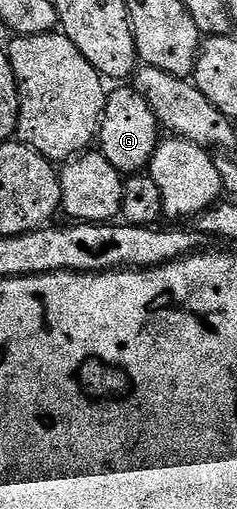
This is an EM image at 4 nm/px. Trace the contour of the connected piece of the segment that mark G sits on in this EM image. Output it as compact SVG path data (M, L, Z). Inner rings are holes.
M112 88L107 95L107 106L103 112L103 122L99 128L99 135L97 138L98 152L103 153L105 159L109 159L109 163L113 163L113 167L117 167L119 173L134 175L144 172L144 170L150 166L153 155L155 154L155 148L159 146L160 140L161 126L158 119L153 115L149 103L145 103L145 99L141 99L141 95L135 92L134 88Z

